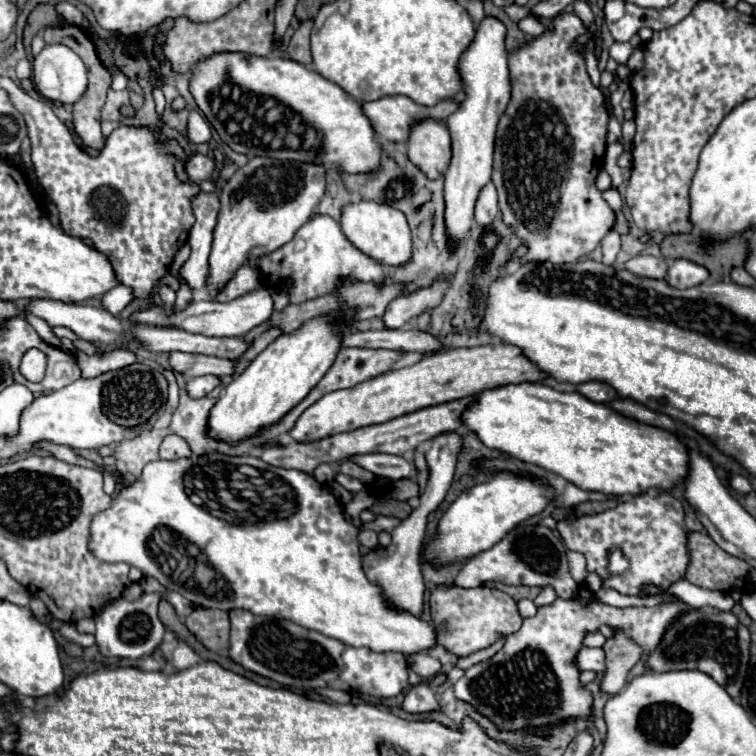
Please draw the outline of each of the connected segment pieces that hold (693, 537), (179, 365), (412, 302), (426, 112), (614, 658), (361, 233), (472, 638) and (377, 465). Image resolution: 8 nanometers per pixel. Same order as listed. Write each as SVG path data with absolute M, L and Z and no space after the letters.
M688 532L688 548L692 562L686 578L696 586L732 592L732 588L738 590L738 578L752 570L744 560L724 552L708 534Z
M172 352L170 354L170 368L176 374L188 376L188 378L206 376L206 374L226 376L226 374L232 374L232 364L236 364L236 360L202 356L202 354L186 354L186 352Z
M442 280L442 282L434 282L430 288L418 290L414 294L404 294L404 296L394 298L382 316L384 326L388 330L402 328L410 318L422 314L428 308L436 308L444 298L446 288L448 288L448 282Z
M386 96L364 104L364 112L372 120L378 136L390 142L406 142L412 124L416 124L420 116L432 116L432 120L444 122L456 108L460 108L460 104L452 100L442 100L436 106L420 106L408 96Z
M614 630L614 636L606 638L602 648L606 652L606 670L600 678L600 692L612 696L624 688L628 672L642 660L644 650L624 630Z
M360 200L344 208L340 226L344 236L366 256L372 256L376 262L386 266L404 266L412 258L412 232L406 222L406 216L386 204Z
M438 584L430 594L430 614L434 626L438 628L440 644L456 656L468 656L472 652L488 648L496 640L506 638L522 626L522 616L518 612L516 600L506 592L486 586L460 588L456 584Z
M364 454L364 456L354 456L352 458L356 464L362 468L370 470L376 476L384 476L390 480L402 480L408 478L414 466L406 462L402 456L390 456L390 454Z

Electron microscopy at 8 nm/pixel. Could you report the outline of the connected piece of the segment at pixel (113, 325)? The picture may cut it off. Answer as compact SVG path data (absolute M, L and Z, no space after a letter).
M32 300L26 310L44 318L50 326L66 326L78 338L124 348L124 332L120 318L102 308L88 304L66 304L58 300Z

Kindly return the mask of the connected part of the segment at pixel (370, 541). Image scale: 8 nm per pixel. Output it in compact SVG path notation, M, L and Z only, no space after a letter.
M360 530L358 540L360 540L362 546L366 546L366 548L370 548L370 550L378 546L378 534L372 532L372 530Z

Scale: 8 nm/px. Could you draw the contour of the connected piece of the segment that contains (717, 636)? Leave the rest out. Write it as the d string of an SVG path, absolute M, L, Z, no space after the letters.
M716 608L684 610L676 622L664 632L660 644L652 654L644 658L644 664L652 672L670 670L700 670L712 676L734 700L738 700L744 686L746 670L750 660L750 632L732 612Z

